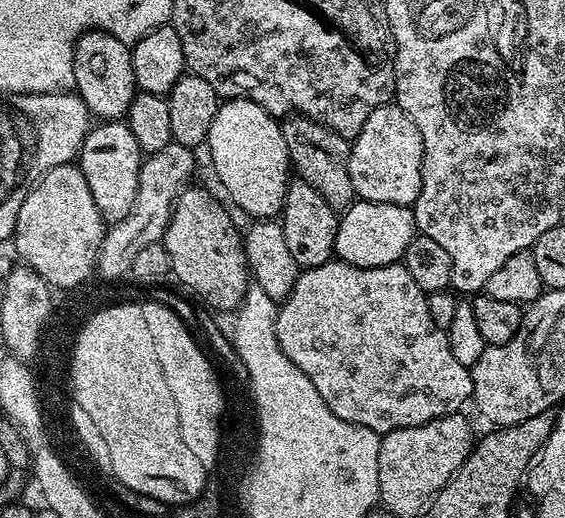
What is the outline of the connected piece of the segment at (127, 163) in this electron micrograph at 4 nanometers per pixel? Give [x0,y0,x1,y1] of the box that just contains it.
[78,120,142,225]

